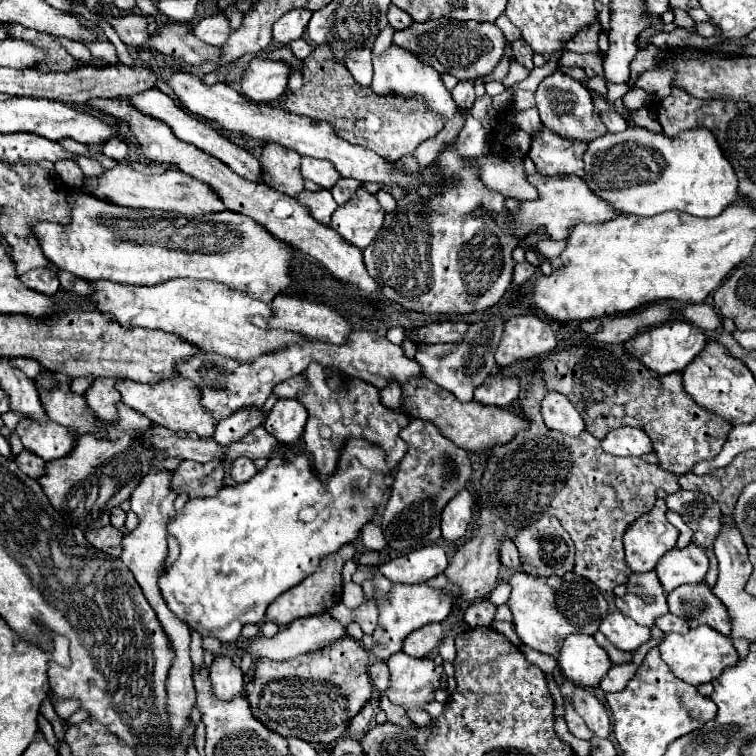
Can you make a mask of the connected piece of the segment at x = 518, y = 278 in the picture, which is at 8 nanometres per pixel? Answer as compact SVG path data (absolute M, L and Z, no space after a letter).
M522 262L516 264L516 272L514 272L514 284L524 284L528 278L532 278L538 272L536 266L532 266L530 262Z

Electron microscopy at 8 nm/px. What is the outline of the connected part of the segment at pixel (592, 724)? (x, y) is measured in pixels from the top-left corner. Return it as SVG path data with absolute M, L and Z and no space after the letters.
M576 686L576 692L572 694L572 706L584 718L586 726L598 738L608 738L608 734L610 734L610 718L608 718L608 712L606 712L604 704L594 694L590 694L588 690Z

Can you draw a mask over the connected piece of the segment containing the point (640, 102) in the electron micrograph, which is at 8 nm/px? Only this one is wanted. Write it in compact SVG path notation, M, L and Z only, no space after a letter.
M632 88L632 90L628 90L622 100L624 100L624 104L626 104L628 110L640 110L640 108L648 106L648 102L650 102L648 94L646 94L642 88Z

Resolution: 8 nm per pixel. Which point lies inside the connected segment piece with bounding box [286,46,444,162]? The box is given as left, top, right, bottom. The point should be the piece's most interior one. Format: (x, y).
(392, 125)

